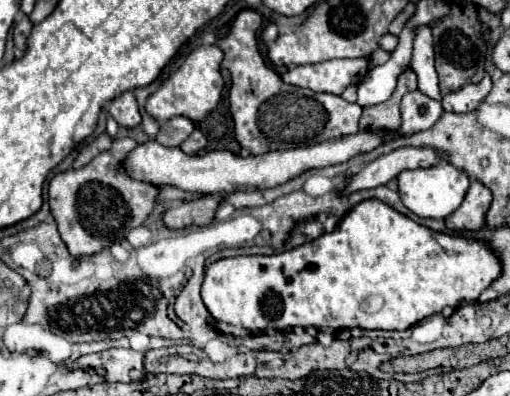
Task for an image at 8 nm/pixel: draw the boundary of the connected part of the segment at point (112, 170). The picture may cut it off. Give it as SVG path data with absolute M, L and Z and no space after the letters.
M115 139L109 151L97 155L85 167L55 173L49 181L49 209L71 255L93 255L113 243L121 243L153 211L157 187L131 179L121 167L127 153L135 147L133 139Z

